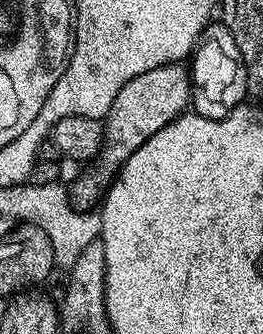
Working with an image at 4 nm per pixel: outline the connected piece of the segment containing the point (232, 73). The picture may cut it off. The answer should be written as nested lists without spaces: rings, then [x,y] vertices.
[[[222,22],[208,23],[203,29],[195,51],[189,57],[191,74],[191,104],[194,111],[207,120],[225,118],[233,109],[244,103],[247,91],[247,68],[237,46],[237,38]]]

